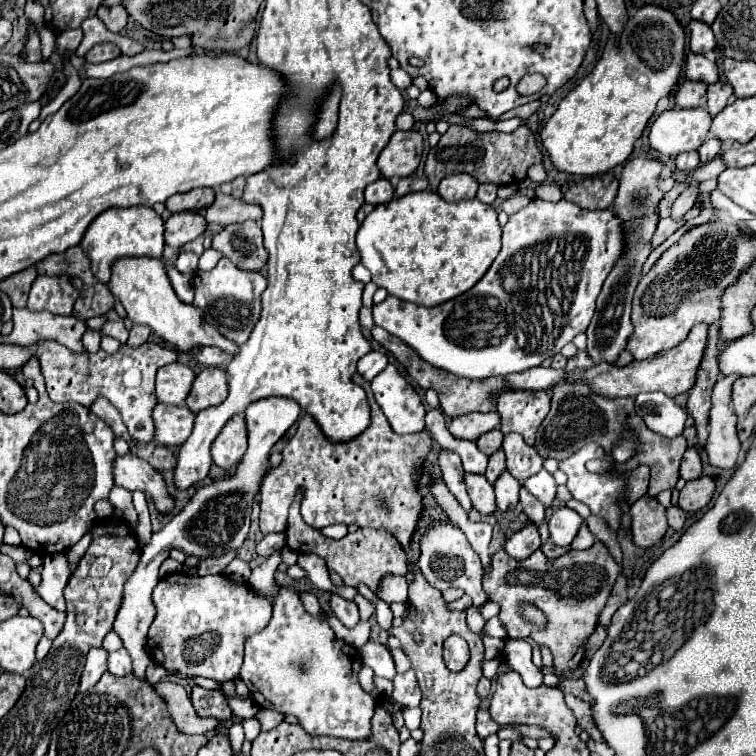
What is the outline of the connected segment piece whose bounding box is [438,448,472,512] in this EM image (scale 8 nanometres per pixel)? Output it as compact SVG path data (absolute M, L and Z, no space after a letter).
M440 448L440 454L438 454L438 464L440 464L440 470L442 470L442 478L448 486L448 490L458 498L460 506L468 512L472 508L472 502L466 494L466 488L464 488L464 468L462 468L462 462L460 462L460 456L452 450L446 450L446 448Z

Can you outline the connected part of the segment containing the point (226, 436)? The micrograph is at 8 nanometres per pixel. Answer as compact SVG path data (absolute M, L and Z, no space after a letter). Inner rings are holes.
M244 414L230 418L212 444L212 460L216 466L228 470L236 466L248 448L248 428Z

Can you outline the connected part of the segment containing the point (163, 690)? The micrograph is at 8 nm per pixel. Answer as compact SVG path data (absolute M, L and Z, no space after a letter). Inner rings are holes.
M160 680L154 686L154 690L166 702L170 718L174 720L174 724L180 732L188 735L204 734L204 732L215 730L218 726L216 718L201 718L196 714L186 690L180 684L170 682L170 680Z

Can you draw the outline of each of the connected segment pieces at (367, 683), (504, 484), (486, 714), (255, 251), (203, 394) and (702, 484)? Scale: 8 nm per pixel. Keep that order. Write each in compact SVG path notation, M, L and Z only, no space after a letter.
M363 665L358 674L359 683L366 692L377 700L380 697L380 692L374 686L373 677L373 670L370 667Z
M504 470L500 474L500 478L494 482L494 490L496 490L496 506L502 512L516 508L518 492L520 492L520 482L508 470Z
M480 710L476 718L478 718L478 720L476 720L476 730L478 730L480 738L486 738L486 736L496 734L496 732L500 730L500 726L498 726L498 724L492 720L490 710Z
M252 220L224 226L214 234L212 248L228 256L240 270L260 270L268 260L262 244L262 228Z
M204 368L186 398L186 406L192 412L200 412L208 406L220 404L228 396L228 378L222 368Z
M700 476L696 480L688 480L686 486L680 490L680 500L678 500L680 508L684 512L702 510L710 502L714 488L716 486L714 486L714 480L710 476Z

